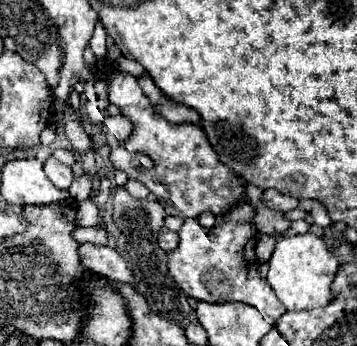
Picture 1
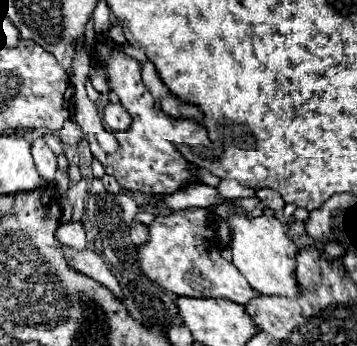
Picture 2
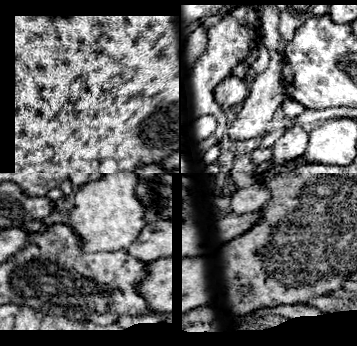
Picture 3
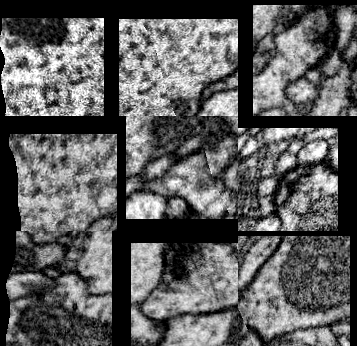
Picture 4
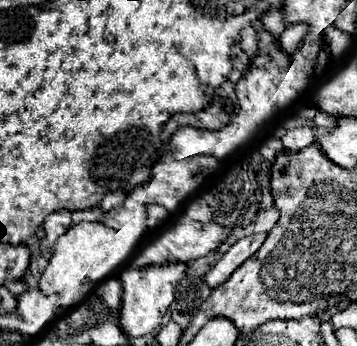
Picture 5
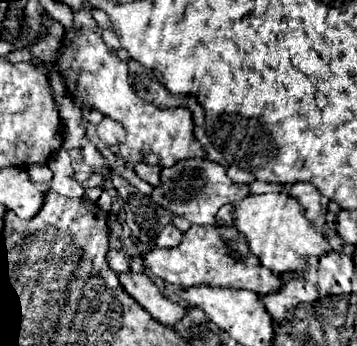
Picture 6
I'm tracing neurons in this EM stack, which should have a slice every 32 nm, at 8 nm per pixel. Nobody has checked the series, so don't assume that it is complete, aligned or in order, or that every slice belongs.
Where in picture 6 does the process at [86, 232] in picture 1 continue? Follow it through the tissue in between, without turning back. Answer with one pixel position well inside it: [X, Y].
[117, 262]

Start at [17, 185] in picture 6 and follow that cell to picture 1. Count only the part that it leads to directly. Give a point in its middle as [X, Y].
[24, 183]

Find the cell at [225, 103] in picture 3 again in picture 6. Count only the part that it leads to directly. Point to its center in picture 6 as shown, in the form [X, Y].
[108, 131]

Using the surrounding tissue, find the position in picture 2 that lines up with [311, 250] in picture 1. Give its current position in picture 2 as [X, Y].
[272, 234]

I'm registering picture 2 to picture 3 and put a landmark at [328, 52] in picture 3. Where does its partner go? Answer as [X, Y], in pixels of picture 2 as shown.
[26, 71]

